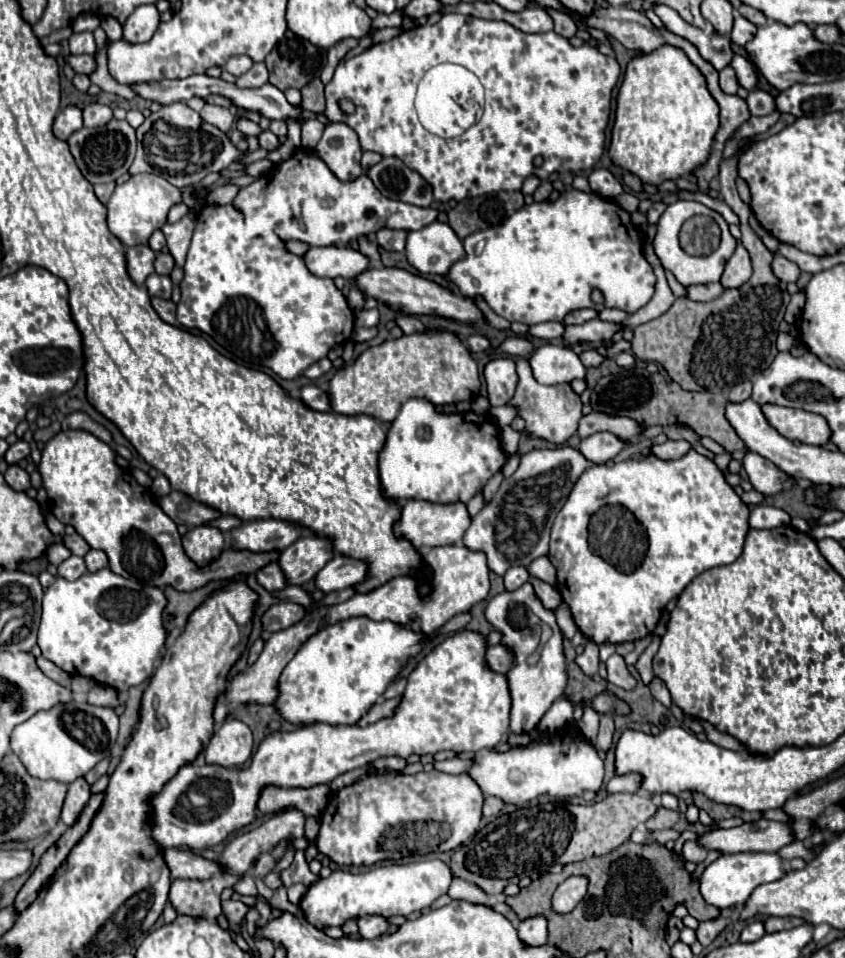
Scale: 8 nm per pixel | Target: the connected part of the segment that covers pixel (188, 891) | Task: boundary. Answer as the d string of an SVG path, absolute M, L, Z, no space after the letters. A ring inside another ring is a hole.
M219 875L205 881L173 879L169 891L169 903L179 915L207 917L209 921L221 915L221 891L237 883L239 875Z

